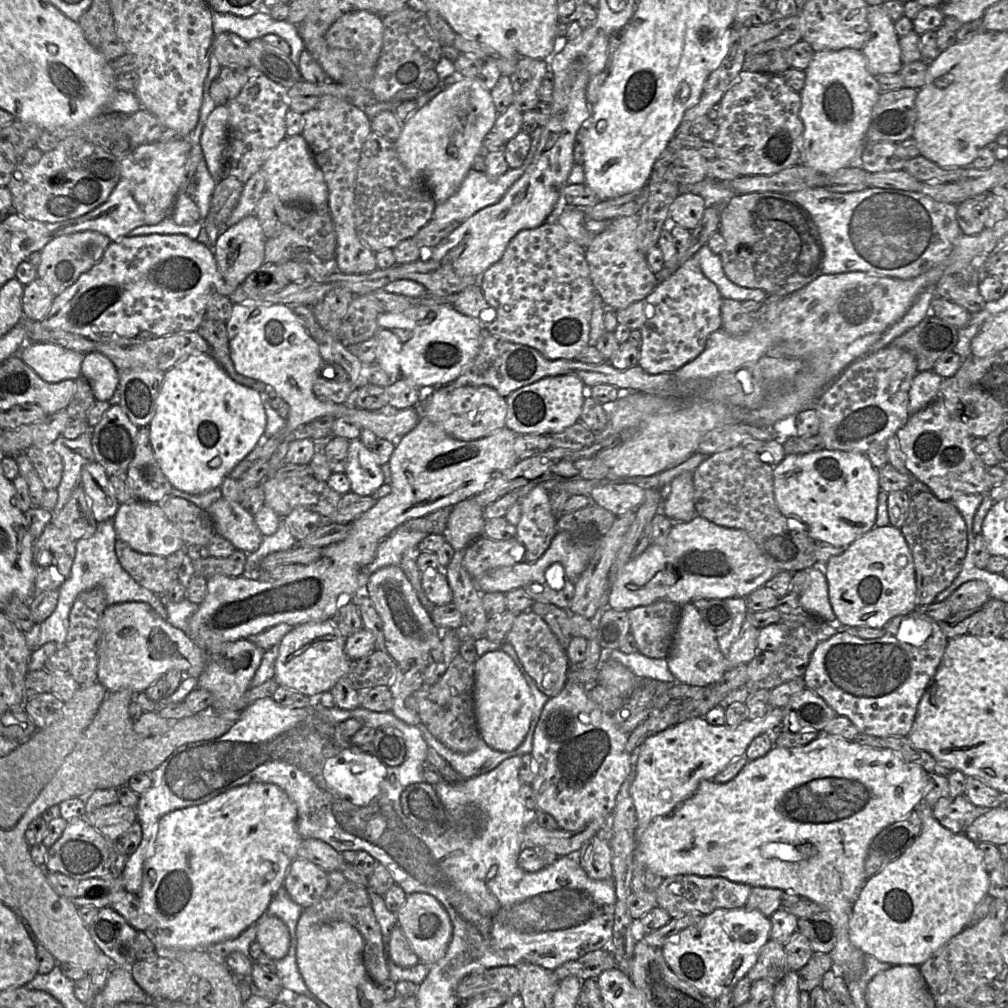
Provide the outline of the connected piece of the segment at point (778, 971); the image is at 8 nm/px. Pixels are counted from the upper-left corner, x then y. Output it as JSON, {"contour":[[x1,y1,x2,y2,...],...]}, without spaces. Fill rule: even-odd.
{"contour":[[769,939,760,951,756,964,747,977,752,981,766,979,777,984,788,971,786,951,783,944]]}

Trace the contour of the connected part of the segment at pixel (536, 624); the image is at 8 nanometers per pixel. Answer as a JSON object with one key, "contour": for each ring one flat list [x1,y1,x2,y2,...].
{"contour":[[532,610,519,613,506,636,506,641,513,645,524,668,539,690,549,698,557,696,567,682,570,662,566,650,545,620]]}

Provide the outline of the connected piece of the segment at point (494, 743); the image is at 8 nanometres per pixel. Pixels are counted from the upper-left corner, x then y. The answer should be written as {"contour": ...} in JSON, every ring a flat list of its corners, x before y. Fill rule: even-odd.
{"contour":[[503,650,488,652,474,663,474,701,477,725,486,744,500,752,510,752,524,741,532,720,534,697,513,659]]}

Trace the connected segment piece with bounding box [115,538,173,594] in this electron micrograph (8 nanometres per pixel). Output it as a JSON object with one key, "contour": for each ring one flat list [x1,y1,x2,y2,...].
{"contour":[[118,538,115,553,121,566,142,587,155,594,165,593,171,588,173,578,164,557,135,551]]}

